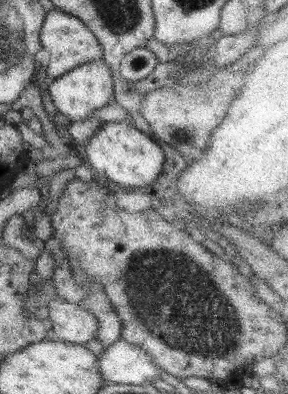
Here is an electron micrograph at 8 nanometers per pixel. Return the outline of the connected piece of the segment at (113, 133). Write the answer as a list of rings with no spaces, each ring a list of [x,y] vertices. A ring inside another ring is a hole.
[[[104,122],[95,130],[85,145],[85,153],[90,168],[105,175],[111,183],[127,188],[146,188],[151,186],[163,169],[165,156],[150,135],[137,129],[132,122]]]

